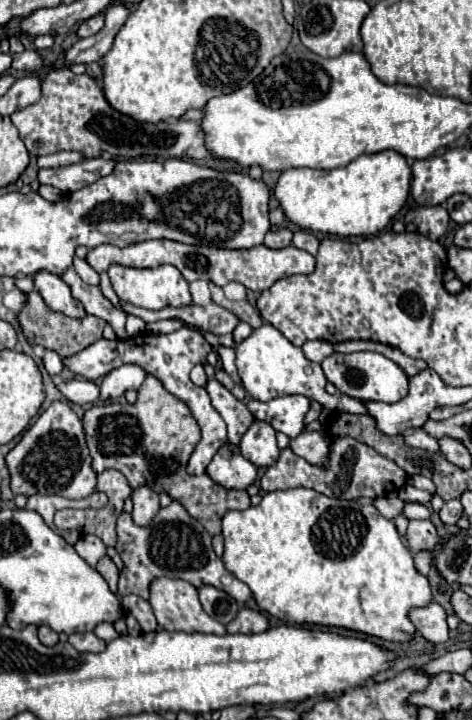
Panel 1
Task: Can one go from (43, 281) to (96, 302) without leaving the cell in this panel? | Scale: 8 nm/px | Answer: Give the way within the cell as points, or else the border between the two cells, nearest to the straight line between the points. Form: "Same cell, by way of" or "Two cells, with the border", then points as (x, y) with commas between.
Two cells, with the border (60, 276), (60, 279), (68, 285), (69, 292), (72, 292), (72, 297), (82, 304), (87, 314)

